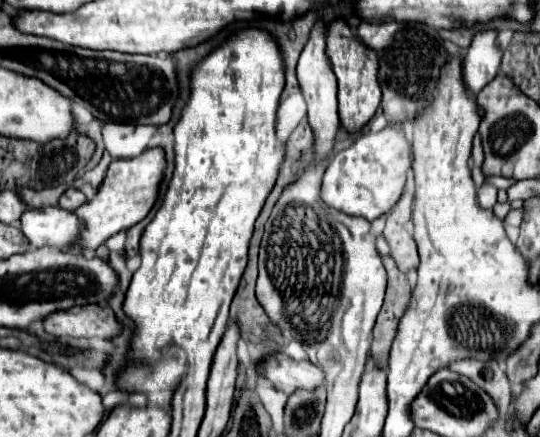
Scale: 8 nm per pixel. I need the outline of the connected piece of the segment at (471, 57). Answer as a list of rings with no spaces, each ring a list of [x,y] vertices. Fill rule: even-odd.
[[[496,31],[476,33],[464,57],[464,83],[474,95],[478,95],[478,91],[482,91],[500,69],[502,49],[498,47],[496,37]]]

